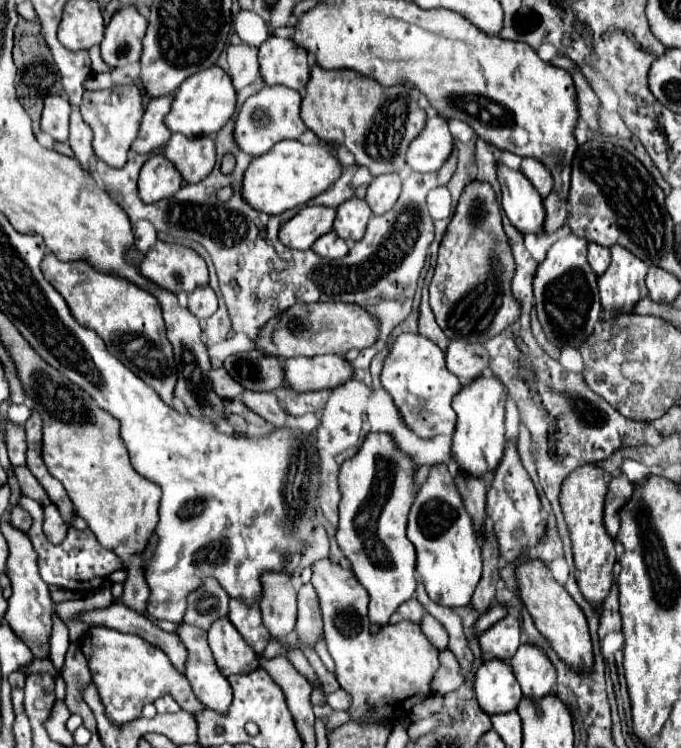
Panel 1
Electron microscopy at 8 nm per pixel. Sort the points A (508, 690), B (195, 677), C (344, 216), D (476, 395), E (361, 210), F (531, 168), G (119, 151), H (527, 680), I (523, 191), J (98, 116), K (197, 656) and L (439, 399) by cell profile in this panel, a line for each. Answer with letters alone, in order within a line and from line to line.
A
B K
C E
D
F
G J
H
I
L

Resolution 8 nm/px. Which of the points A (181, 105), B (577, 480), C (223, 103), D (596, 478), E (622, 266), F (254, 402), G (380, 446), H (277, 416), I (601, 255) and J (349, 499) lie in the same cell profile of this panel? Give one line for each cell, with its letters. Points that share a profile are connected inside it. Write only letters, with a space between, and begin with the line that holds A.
A C
B D
E
F H
G J
I

